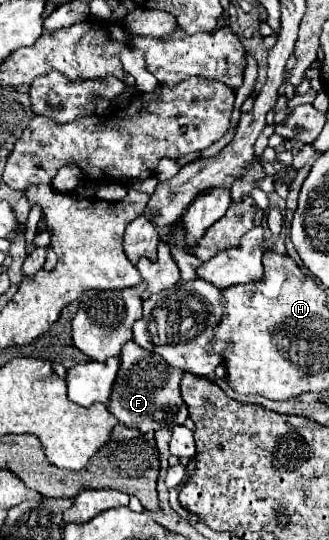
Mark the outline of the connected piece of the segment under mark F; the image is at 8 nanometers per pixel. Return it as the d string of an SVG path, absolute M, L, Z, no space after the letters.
M133 339L127 341L121 349L121 369L115 381L115 395L111 397L109 411L119 419L119 423L127 427L137 427L141 433L157 431L157 429L173 429L175 425L183 425L189 417L187 405L181 399L179 381L183 371L171 367L159 355L139 347Z

